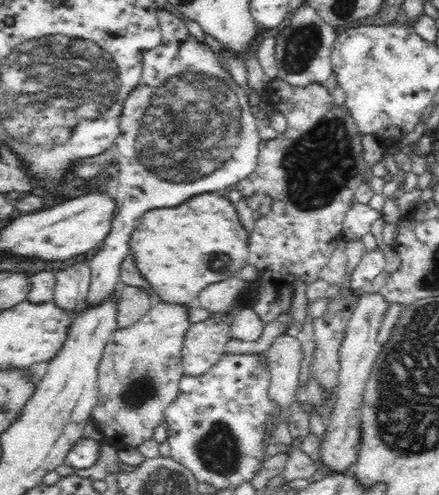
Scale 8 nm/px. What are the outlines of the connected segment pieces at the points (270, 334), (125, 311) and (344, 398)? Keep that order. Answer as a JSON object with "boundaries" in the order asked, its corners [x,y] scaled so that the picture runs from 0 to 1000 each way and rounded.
{"boundaries":[[[[661,624],[647,634],[638,634],[629,646],[610,651],[597,671],[597,683],[583,691],[554,691],[542,687],[522,687],[510,699],[515,713],[601,713],[622,697],[633,679],[651,673],[656,661],[665,655],[665,636]]],[[[305,578],[271,582],[273,610],[269,610],[269,665],[287,665],[310,655],[344,622],[342,598]]],[[[818,592],[815,618],[806,624],[793,648],[784,689],[772,707],[770,776],[761,786],[765,812],[756,834],[743,844],[743,875],[736,879],[727,901],[727,929],[747,954],[790,954],[802,937],[813,931],[822,887],[825,804],[843,752],[854,727],[863,719],[870,699],[859,691],[870,646],[888,612],[861,594]]]]}

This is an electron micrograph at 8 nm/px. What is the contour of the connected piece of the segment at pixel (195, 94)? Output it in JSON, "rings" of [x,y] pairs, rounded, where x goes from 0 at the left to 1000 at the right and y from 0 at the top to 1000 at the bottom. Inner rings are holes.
{"rings":[[[355,16],[355,32],[367,57],[367,87],[326,107],[319,168],[280,206],[273,269],[260,287],[271,341],[269,378],[260,396],[260,440],[251,457],[255,465],[246,469],[223,511],[200,521],[210,558],[205,586],[194,606],[194,616],[200,620],[241,612],[276,576],[276,535],[282,521],[296,513],[292,485],[301,465],[310,461],[310,440],[319,440],[333,424],[410,416],[415,408],[424,408],[446,392],[510,384],[528,372],[542,372],[585,335],[579,327],[585,327],[595,287],[588,257],[604,253],[608,244],[579,234],[556,180],[508,137],[487,103],[469,87],[456,87],[431,71],[419,38],[410,38],[405,28],[376,16]]]}

